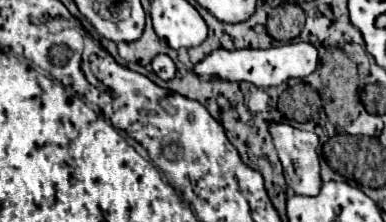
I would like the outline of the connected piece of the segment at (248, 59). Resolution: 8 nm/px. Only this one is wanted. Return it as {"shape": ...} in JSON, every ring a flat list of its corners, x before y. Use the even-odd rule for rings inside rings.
{"shape":[[291,42,291,44,267,48,267,50,217,48,207,58,203,58,193,68,193,72,197,76,205,76,205,78,219,78,219,80,227,80,227,82,251,82,257,88,271,88,271,86,283,84,289,78,305,78,311,72,315,72,317,68,319,68,317,48,307,42]]}

